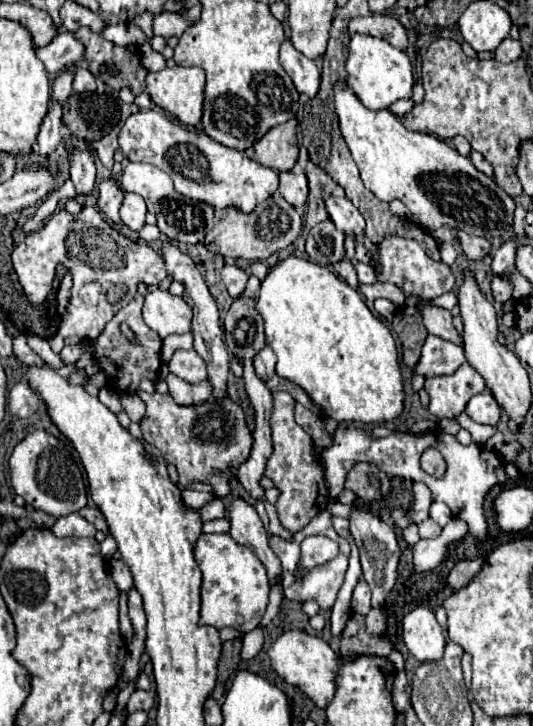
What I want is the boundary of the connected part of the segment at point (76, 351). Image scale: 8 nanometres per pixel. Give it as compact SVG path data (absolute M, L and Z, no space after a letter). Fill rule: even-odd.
M77 345L64 346L62 351L60 352L60 357L67 364L75 363L80 356L81 356L81 350L80 348L78 348Z

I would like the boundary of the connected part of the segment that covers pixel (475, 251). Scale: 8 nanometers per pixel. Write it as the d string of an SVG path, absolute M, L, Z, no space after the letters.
M459 230L459 232L457 232L457 240L459 240L459 244L461 244L463 254L465 254L467 258L471 258L471 260L481 260L483 256L487 256L487 254L489 254L491 244L489 244L489 240L487 240L487 238L471 236L471 234L467 234L467 232Z

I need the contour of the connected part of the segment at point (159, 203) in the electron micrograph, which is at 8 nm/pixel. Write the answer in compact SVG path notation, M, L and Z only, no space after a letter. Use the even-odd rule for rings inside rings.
M131 162L125 166L125 172L121 176L121 186L125 192L133 192L143 196L147 210L151 214L157 216L157 226L159 230L173 242L187 242L187 244L201 244L203 238L211 232L211 228L215 226L213 220L213 208L209 204L203 204L199 200L191 200L189 196L179 196L179 192L175 192L171 178L155 168L153 164L141 164L141 162Z

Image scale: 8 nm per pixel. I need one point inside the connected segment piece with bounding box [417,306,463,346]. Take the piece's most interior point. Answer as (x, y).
(438, 321)

